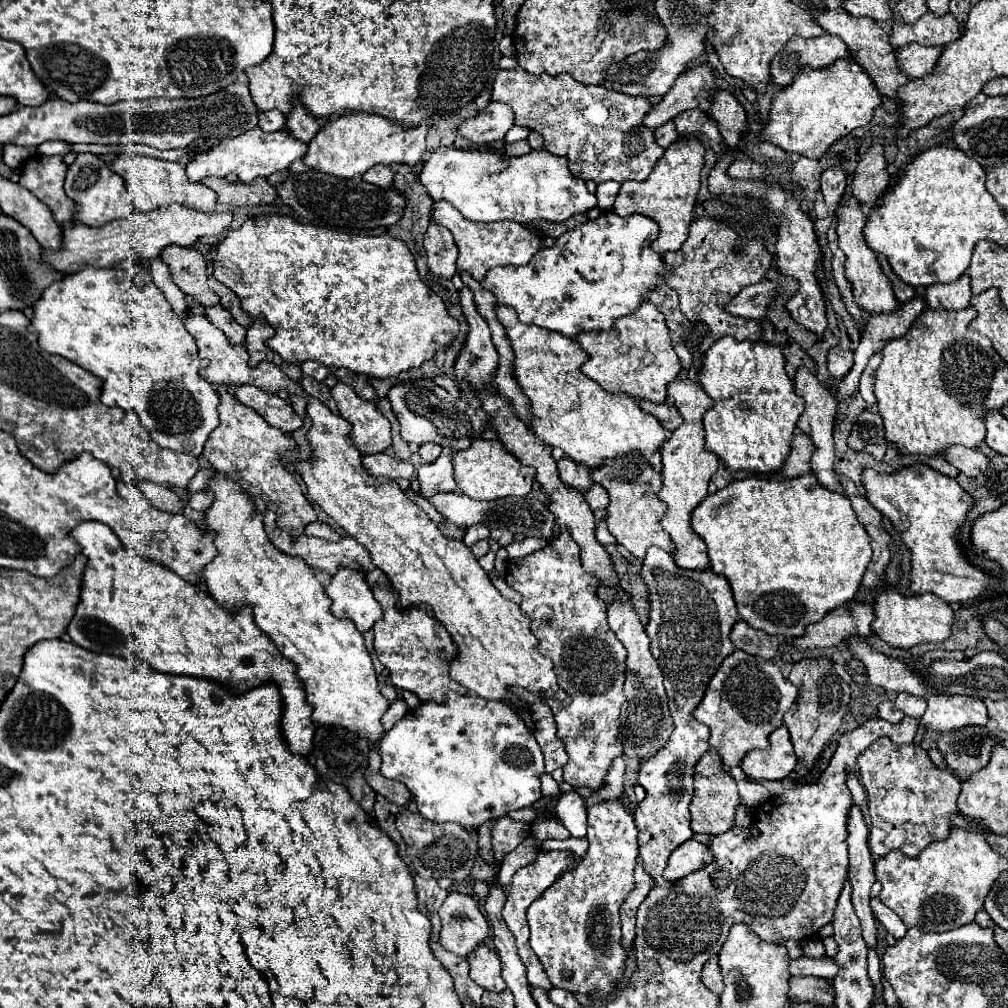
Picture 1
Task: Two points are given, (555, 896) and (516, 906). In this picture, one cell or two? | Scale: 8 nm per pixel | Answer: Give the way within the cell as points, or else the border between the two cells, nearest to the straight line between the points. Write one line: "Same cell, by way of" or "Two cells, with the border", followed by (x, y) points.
Two cells, with the border (529, 923), (527, 912), (531, 904), (537, 898), (540, 898), (545, 893), (545, 890), (555, 883), (557, 878), (560, 878)

